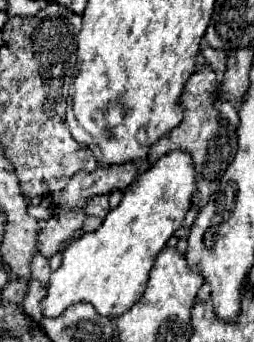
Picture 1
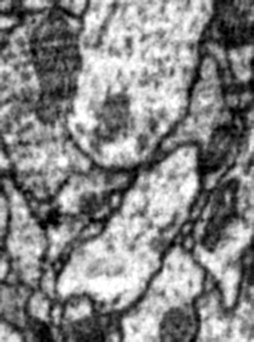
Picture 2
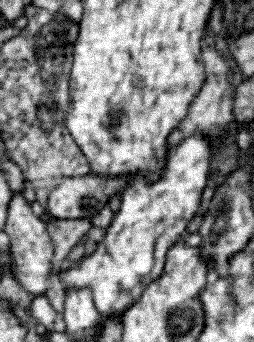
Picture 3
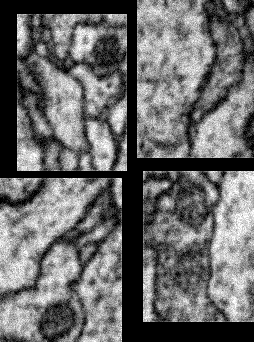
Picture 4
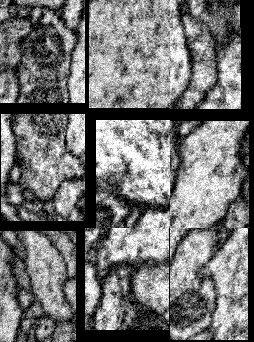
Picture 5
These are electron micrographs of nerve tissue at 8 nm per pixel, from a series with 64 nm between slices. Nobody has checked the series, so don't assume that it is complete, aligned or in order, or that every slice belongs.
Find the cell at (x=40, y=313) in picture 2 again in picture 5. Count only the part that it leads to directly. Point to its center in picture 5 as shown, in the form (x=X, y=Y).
(x=45, y=327)

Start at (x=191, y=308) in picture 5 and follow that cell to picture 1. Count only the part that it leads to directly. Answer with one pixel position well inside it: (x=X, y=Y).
(x=160, y=325)

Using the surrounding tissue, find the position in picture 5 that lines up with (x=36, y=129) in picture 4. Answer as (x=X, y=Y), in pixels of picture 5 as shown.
(x=10, y=289)

